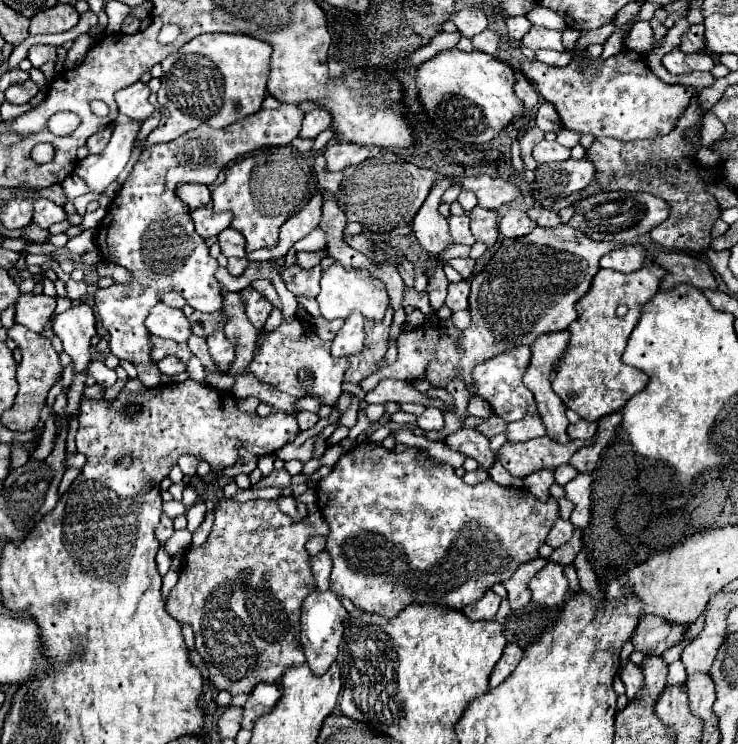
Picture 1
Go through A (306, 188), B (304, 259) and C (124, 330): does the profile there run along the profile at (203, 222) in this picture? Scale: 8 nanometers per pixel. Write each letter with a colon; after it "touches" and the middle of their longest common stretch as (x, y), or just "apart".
A: touches (223, 211)
B: apart
C: touches (194, 226)

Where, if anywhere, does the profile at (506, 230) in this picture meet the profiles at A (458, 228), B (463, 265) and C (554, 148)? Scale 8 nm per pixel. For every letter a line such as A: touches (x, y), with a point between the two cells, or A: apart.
A: apart
B: apart
C: apart

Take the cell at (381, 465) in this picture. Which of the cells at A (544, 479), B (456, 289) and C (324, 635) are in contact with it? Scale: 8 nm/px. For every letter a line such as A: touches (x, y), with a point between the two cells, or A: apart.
A: touches (535, 495)
B: apart
C: touches (335, 593)

